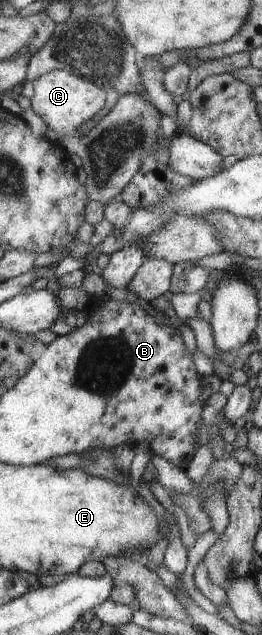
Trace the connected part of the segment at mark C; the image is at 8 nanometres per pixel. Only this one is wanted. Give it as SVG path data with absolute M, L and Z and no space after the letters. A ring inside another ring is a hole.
M52 69L43 73L32 81L32 88L30 109L43 119L43 123L55 133L56 137L69 137L75 133L77 127L87 119L92 119L105 103L106 89L100 89L68 69Z

